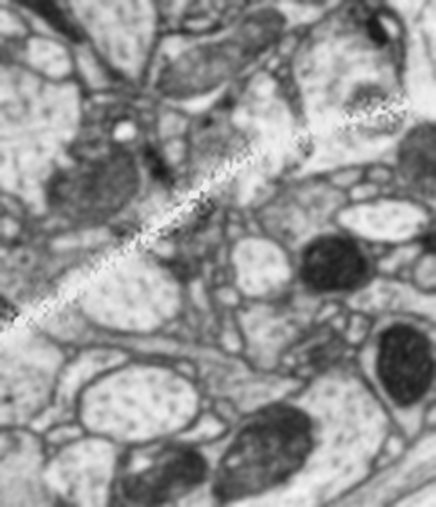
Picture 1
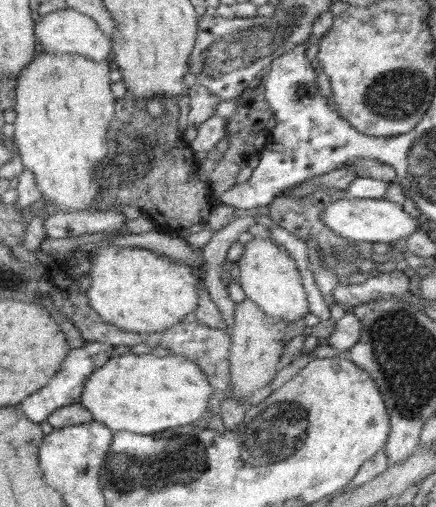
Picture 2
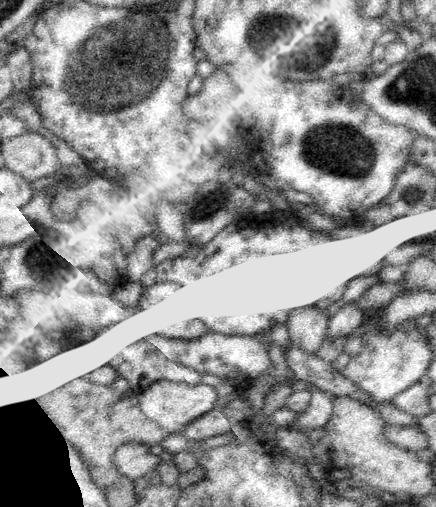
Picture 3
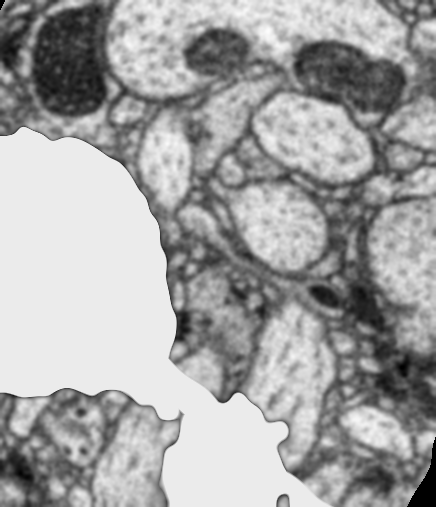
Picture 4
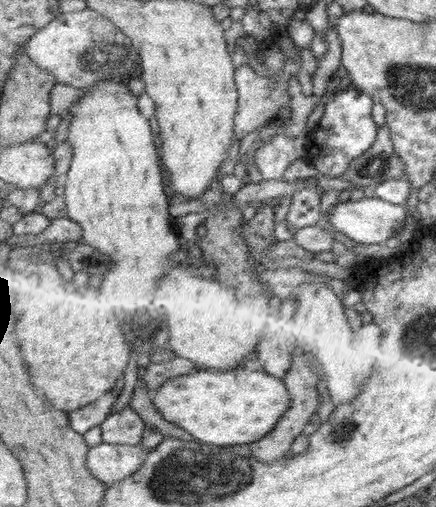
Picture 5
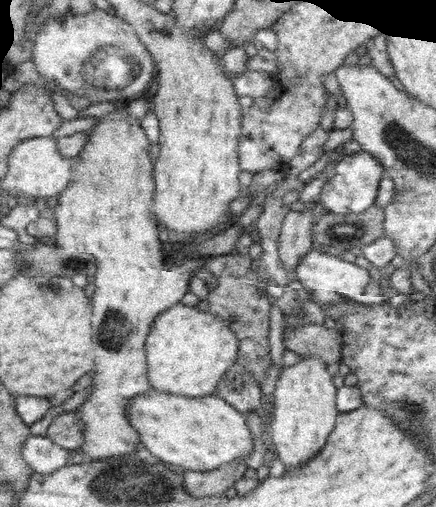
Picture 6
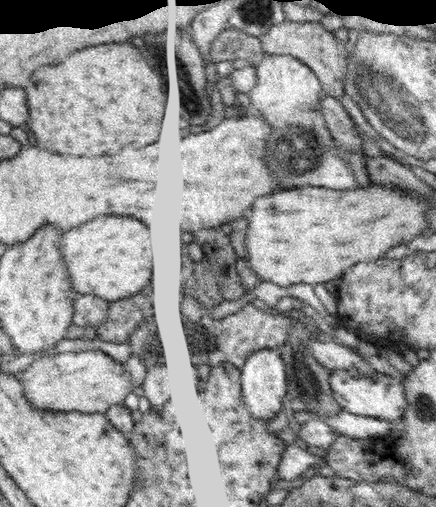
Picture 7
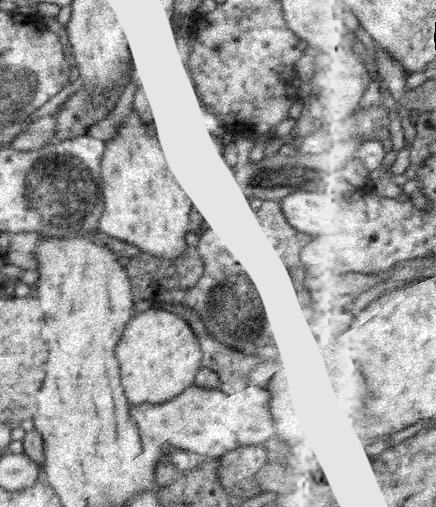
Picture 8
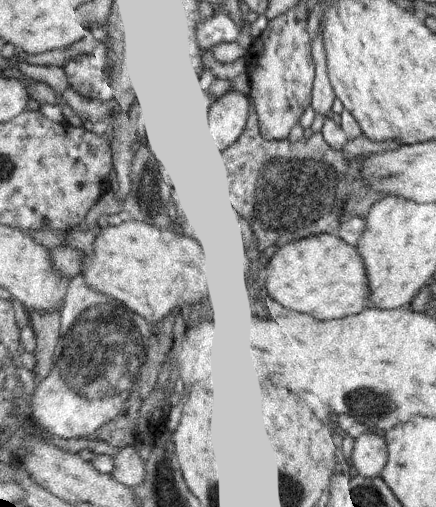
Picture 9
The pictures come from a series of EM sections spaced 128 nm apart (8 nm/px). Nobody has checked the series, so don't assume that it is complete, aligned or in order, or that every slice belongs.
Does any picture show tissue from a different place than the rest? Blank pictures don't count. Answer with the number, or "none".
3

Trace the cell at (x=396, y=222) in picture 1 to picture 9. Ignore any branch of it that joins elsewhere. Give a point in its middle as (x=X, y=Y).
(x=227, y=119)

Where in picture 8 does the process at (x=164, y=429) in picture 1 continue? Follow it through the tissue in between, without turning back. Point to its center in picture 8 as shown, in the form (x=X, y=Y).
(x=222, y=414)

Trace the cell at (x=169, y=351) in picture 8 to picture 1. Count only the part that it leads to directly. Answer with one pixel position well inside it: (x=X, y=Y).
(x=137, y=293)

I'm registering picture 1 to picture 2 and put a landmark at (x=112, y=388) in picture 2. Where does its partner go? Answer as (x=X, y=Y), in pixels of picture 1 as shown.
(x=116, y=402)

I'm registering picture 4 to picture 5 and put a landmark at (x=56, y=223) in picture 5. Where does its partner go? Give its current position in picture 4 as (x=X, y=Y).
(x=355, y=355)

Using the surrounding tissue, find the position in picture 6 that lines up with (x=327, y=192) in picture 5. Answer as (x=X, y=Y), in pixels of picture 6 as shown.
(x=311, y=246)

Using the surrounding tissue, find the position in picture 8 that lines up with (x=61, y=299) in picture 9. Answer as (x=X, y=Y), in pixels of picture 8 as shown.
(x=90, y=133)

